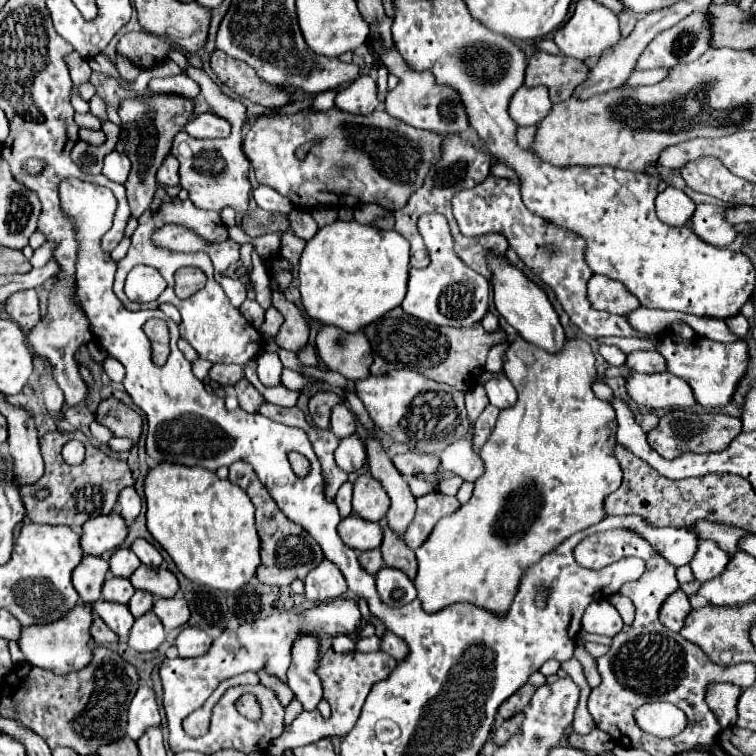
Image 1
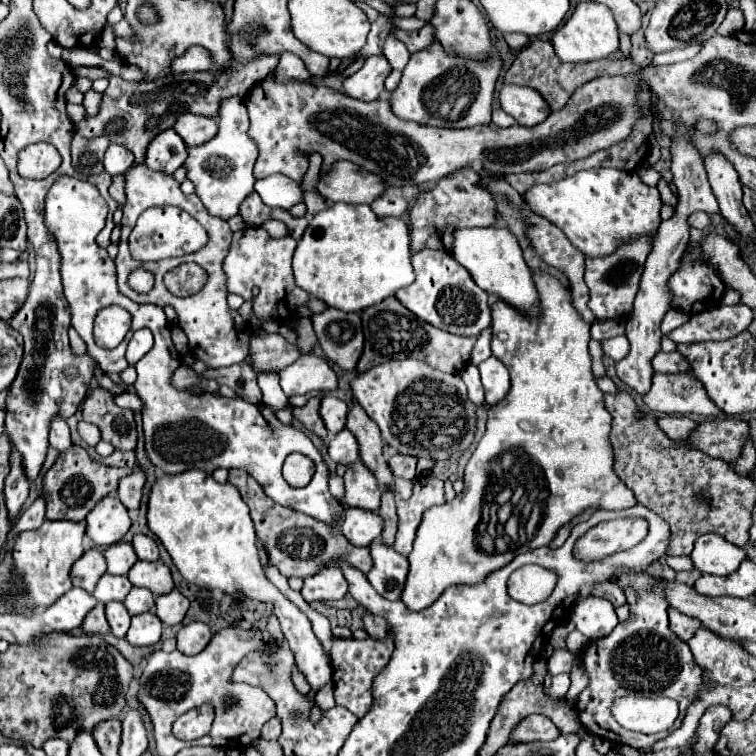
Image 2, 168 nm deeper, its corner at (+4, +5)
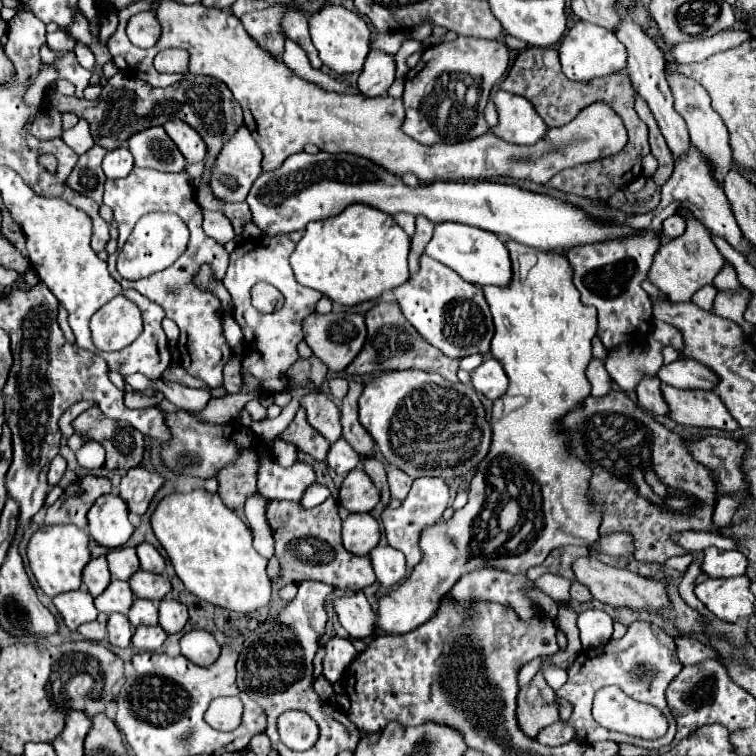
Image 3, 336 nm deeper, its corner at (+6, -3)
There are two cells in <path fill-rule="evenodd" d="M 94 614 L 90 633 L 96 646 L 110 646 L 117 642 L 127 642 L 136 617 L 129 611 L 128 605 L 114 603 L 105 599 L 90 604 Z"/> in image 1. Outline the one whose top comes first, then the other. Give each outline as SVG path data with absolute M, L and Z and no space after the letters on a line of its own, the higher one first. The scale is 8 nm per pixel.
M102 598L90 604L90 607L92 614L99 616L102 622L105 622L106 627L118 635L120 642L127 642L136 619L129 611L128 605L110 602Z
M94 616L92 625L90 628L92 636L92 643L96 646L110 646L110 644L119 642L118 635L110 631L109 627L106 627L105 622L102 622L99 616Z

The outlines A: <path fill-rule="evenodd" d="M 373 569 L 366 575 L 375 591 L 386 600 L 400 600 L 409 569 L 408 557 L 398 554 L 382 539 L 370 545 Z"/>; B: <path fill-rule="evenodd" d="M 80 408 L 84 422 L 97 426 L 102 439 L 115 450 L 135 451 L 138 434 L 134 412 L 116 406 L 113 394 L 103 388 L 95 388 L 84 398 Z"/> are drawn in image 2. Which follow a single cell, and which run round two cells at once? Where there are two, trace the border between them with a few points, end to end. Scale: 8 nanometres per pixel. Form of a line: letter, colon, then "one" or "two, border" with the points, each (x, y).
A: one
B: one

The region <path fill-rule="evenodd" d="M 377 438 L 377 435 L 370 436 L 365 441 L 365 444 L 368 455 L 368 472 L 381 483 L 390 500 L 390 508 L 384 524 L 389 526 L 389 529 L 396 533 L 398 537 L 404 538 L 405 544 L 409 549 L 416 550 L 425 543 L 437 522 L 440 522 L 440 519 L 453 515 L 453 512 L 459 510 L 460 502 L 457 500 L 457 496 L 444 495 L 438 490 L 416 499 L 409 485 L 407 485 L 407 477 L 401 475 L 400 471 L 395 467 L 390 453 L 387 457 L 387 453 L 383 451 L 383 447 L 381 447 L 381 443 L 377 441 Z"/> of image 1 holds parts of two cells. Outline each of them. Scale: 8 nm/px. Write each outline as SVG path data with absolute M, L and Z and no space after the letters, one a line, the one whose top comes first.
M374 435L365 441L368 472L381 483L389 496L390 508L384 524L398 537L404 538L406 528L413 522L417 511L416 498L407 485L407 477L401 475L395 467L390 453L387 457L377 438L377 435Z
M434 490L416 499L416 505L413 522L406 528L404 535L405 544L411 550L416 550L425 543L440 519L458 511L460 502L457 496L444 495Z

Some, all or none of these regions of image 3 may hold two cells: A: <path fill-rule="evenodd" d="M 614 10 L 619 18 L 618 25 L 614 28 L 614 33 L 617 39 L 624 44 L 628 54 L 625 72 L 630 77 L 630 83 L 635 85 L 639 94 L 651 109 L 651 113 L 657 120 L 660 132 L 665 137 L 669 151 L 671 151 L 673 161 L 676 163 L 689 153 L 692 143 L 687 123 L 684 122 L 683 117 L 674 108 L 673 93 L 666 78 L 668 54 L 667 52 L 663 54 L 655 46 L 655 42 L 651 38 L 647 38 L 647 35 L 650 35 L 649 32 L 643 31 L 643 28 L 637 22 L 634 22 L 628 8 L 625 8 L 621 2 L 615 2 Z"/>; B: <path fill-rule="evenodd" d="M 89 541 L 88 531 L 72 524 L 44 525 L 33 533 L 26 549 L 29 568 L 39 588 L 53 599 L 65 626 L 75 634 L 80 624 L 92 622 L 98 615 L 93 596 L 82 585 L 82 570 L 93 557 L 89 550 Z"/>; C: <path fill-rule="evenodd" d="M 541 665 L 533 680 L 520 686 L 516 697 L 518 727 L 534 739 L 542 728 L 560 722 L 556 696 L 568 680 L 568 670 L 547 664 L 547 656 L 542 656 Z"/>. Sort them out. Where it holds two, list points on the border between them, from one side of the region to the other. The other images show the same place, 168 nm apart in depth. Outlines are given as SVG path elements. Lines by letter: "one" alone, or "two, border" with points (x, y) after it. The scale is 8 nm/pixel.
A: one
B: two, border (82, 588), (58, 593), (51, 598)
C: two, border (542, 668), (546, 683), (556, 694)

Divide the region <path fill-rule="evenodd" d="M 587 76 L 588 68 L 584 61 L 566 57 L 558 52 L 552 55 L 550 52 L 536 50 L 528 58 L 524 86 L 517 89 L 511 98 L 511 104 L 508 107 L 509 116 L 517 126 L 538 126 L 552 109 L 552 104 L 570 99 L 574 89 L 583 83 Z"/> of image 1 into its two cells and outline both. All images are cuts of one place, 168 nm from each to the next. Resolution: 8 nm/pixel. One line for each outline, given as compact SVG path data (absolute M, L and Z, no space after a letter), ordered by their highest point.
M536 50L528 58L525 71L525 87L546 87L552 104L570 99L574 89L583 83L588 76L588 68L584 61L566 57L558 52L552 55Z
M525 87L517 89L508 107L509 116L517 126L538 126L552 109L546 87Z

